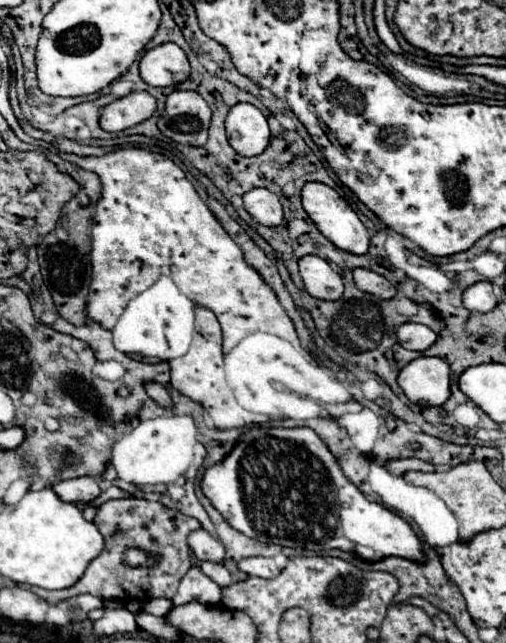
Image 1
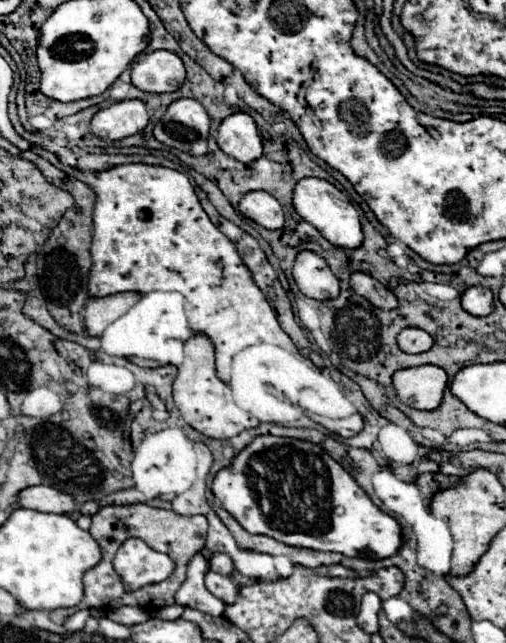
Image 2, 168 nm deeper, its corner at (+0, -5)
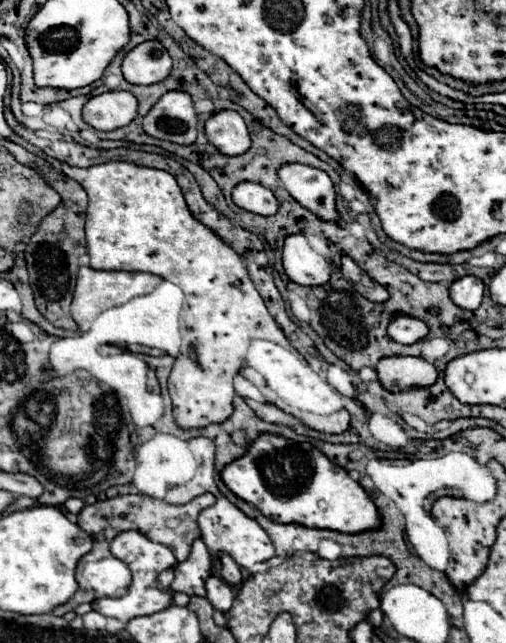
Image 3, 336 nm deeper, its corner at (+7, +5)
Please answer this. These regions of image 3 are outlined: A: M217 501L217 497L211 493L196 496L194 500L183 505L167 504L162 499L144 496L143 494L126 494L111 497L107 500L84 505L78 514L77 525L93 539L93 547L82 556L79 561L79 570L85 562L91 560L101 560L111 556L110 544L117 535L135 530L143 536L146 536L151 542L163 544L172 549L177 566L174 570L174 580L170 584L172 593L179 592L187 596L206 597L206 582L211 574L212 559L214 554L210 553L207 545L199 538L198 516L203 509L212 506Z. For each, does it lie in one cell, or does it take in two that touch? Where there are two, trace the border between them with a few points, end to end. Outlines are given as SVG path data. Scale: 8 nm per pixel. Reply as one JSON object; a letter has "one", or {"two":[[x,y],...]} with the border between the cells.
{"A":{"two":[[198,536],[192,542],[188,555],[183,561],[178,563]]}}

